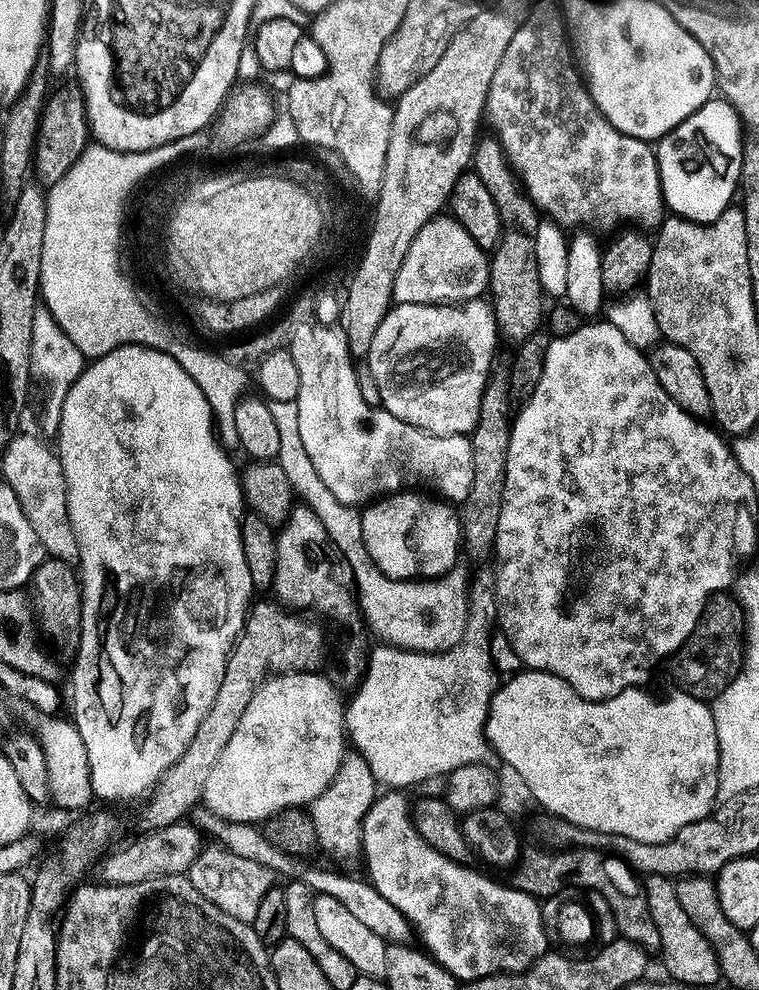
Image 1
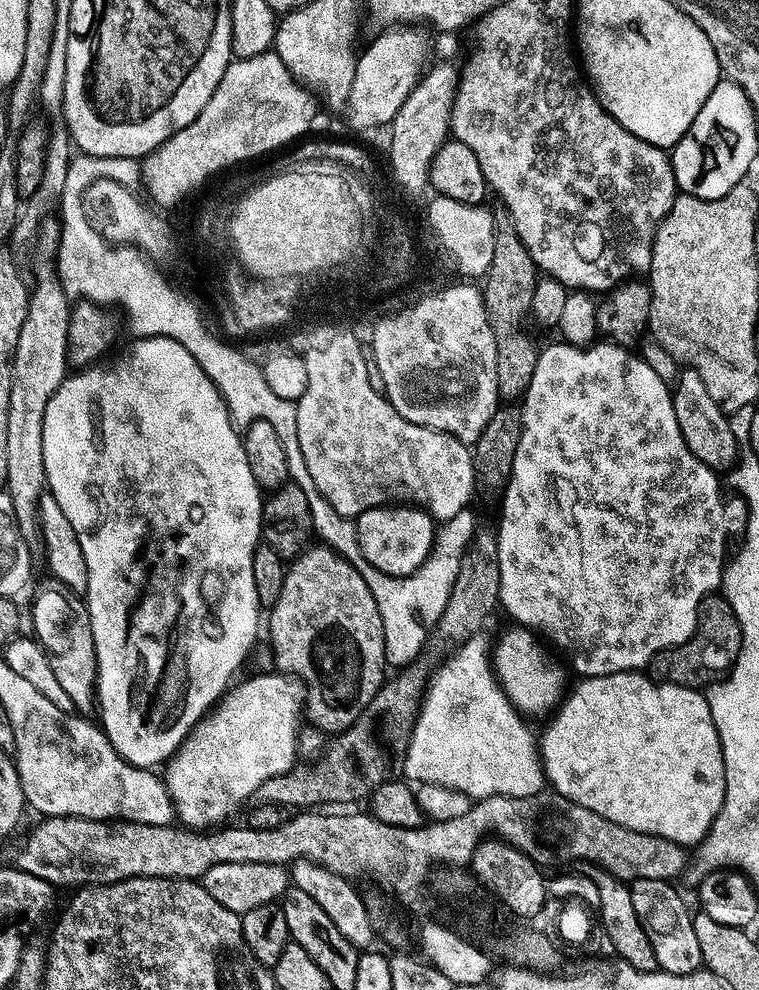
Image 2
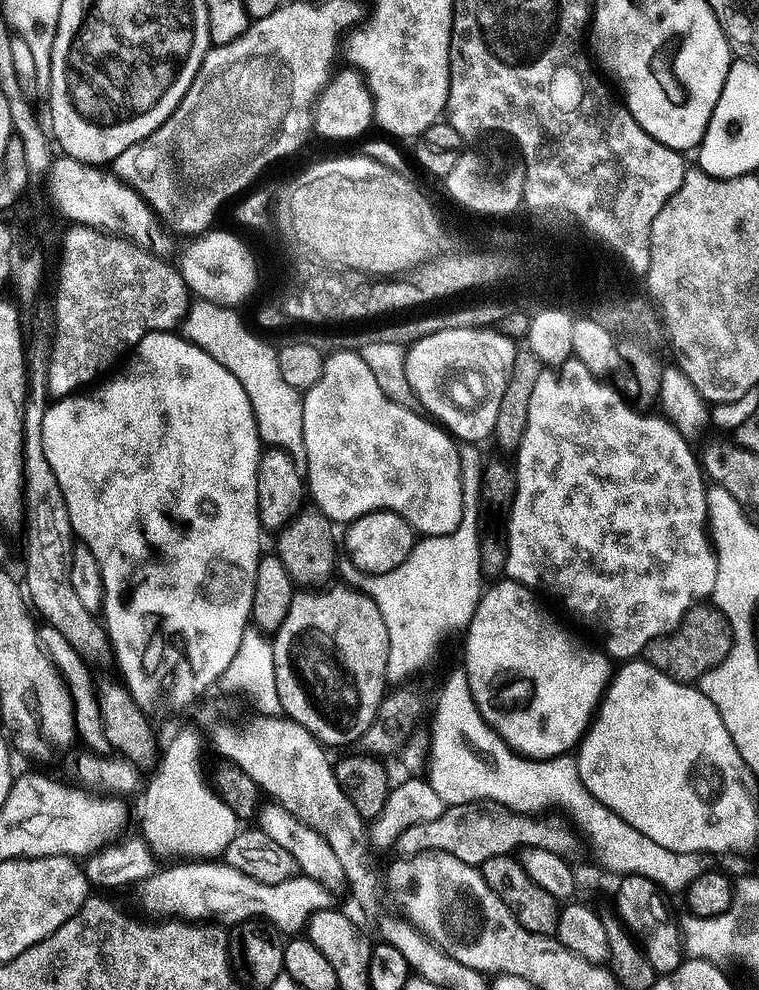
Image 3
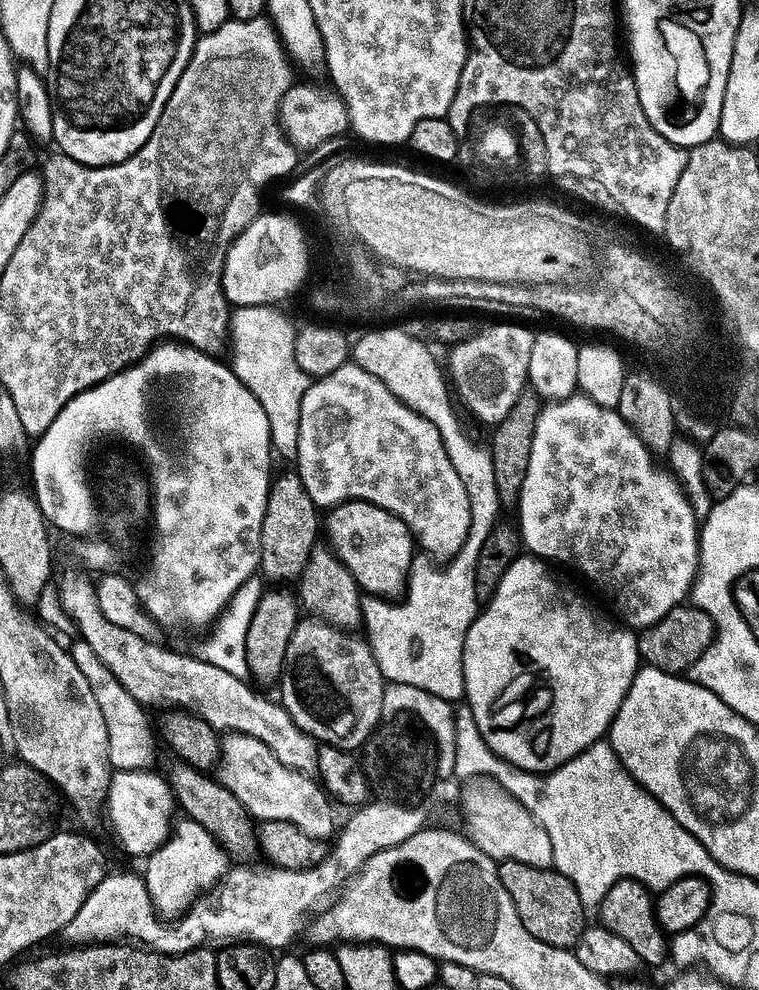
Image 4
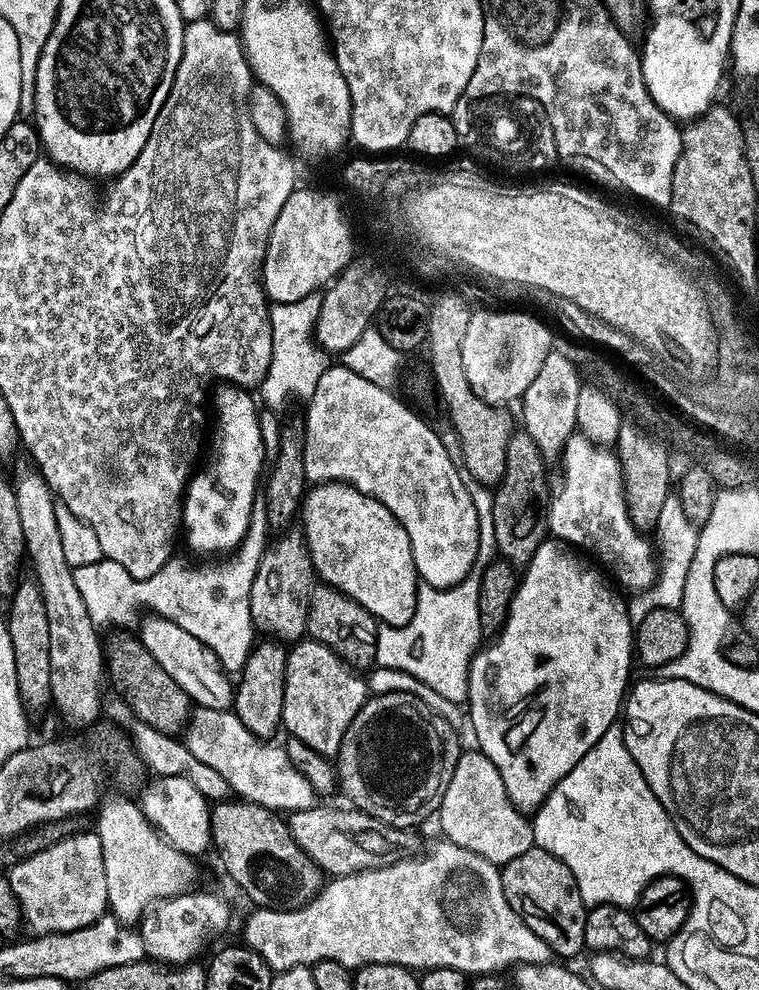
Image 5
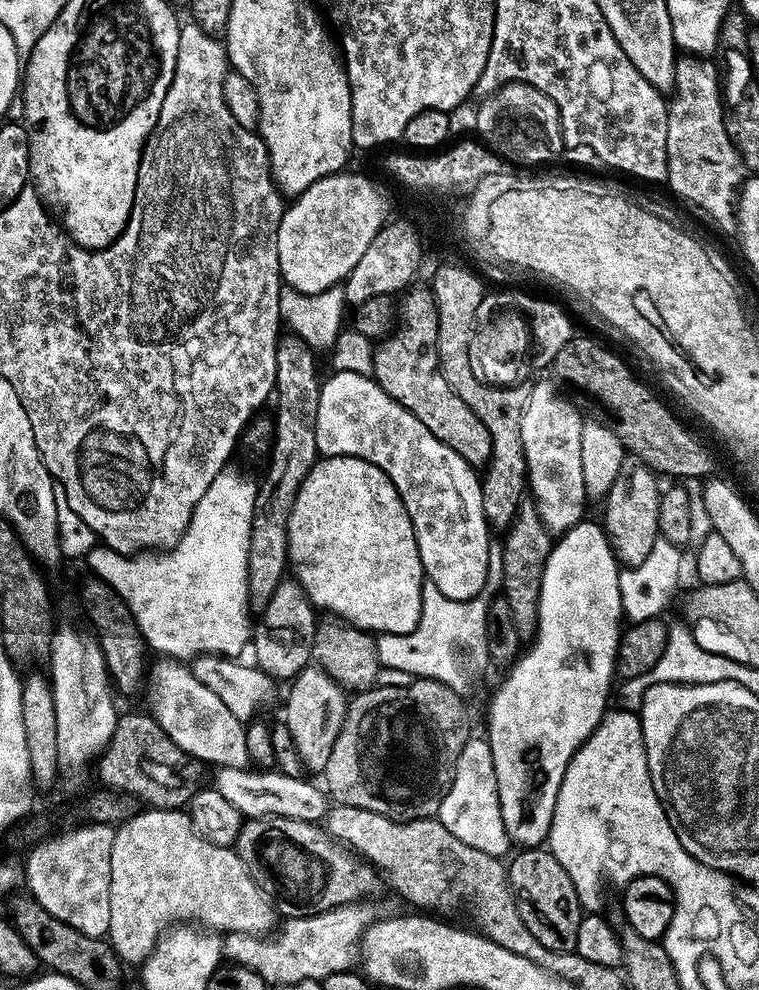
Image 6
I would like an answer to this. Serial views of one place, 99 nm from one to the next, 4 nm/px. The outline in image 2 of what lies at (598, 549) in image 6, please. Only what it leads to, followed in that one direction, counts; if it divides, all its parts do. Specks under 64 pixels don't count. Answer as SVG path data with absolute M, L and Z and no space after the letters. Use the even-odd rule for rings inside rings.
M527 630L512 631L516 632L506 633L497 644L494 644L495 676L517 712L525 717L547 717L565 695L564 668L548 657L549 649L533 633Z

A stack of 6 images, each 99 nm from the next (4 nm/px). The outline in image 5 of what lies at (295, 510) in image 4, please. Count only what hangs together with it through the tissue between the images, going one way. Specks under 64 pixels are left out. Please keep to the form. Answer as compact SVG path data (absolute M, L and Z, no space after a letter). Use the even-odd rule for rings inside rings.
M288 530L283 533L280 537L281 540L271 545L268 548L265 556L262 558L261 565L258 566L257 577L254 578L254 586L250 595L250 614L253 615L253 622L255 624L255 631L257 633L262 634L265 632L265 637L271 638L273 641L279 642L284 646L292 646L297 642L303 641L305 637L308 636L308 615L310 614L310 598L312 597L312 589L314 585L317 583L318 577L316 574L316 567L312 564L312 559L310 558L310 554L308 553L308 542L304 539L303 531L296 530Z

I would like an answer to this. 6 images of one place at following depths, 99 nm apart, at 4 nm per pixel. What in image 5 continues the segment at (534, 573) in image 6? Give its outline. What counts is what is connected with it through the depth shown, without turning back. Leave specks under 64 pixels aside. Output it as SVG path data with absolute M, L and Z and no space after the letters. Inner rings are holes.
M525 430L515 431L507 451L506 474L494 494L494 532L499 557L516 570L527 568L548 538L547 519L539 517L536 508L548 490L545 465L534 438Z

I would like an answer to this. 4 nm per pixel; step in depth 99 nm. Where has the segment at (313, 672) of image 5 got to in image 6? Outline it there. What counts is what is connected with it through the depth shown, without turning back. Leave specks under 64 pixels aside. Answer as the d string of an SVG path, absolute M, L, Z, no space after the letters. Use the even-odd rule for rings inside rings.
M310 666L301 676L291 681L292 693L288 696L288 725L286 731L290 737L291 747L296 748L300 760L312 772L327 773L338 734L346 722L350 703L349 693L326 675L321 668Z

